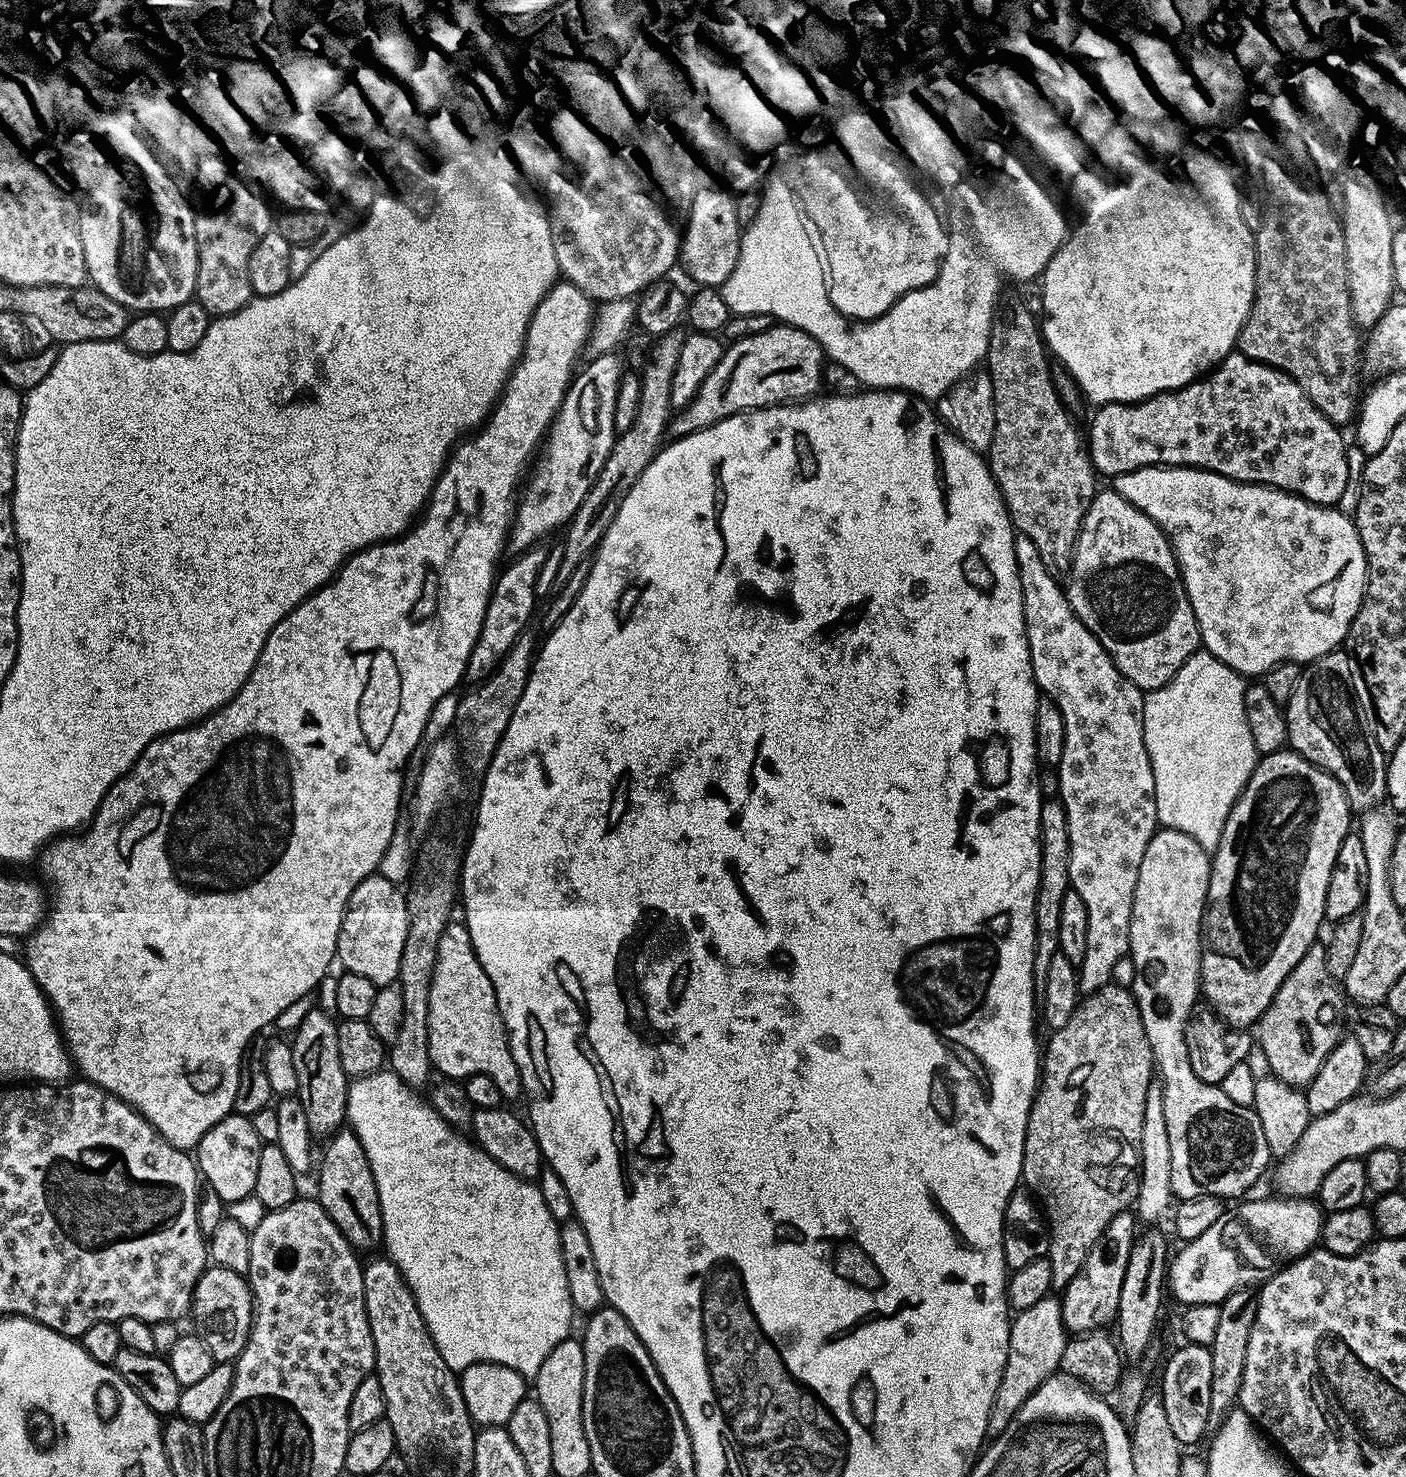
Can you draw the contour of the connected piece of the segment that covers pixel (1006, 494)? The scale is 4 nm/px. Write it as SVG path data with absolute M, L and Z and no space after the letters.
M1020 304L1010 305L1008 313L1002 316L993 319L992 333L988 339L986 371L994 390L994 438L987 450L986 459L1012 520L1013 529L1034 542L1038 548L1038 558L1042 558L1042 566L1046 566L1046 570L1054 574L1067 573L1072 567L1072 553L1076 550L1076 539L1086 511L1084 487L1091 482L1094 472L1082 447L1081 433L1080 436L1076 433L1075 426L1060 409L1056 388L1048 377L1048 364L1040 349L1042 332L1037 317L1035 320Z

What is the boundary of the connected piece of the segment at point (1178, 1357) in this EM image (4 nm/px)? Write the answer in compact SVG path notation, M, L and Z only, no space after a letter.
M1185 1343L1168 1360L1164 1368L1164 1377L1160 1380L1158 1391L1164 1399L1166 1415L1170 1427L1174 1429L1174 1438L1181 1446L1196 1444L1209 1431L1208 1415L1210 1414L1210 1378L1211 1350L1209 1347Z

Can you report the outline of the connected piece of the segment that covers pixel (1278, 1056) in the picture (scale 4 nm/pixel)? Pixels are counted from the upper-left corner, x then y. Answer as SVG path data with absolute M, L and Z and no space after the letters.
M1311 944L1290 974L1286 974L1282 986L1278 986L1278 994L1274 994L1270 1006L1258 1021L1258 1048L1264 1051L1265 1062L1275 1075L1294 1088L1303 1089L1312 1081L1326 1060L1326 1054L1330 1054L1340 1037L1345 1035L1346 1028L1340 1021L1340 1007L1345 997L1334 985L1333 976L1327 970L1325 945Z

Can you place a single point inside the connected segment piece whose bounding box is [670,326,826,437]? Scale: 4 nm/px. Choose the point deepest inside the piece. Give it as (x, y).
(782, 365)

